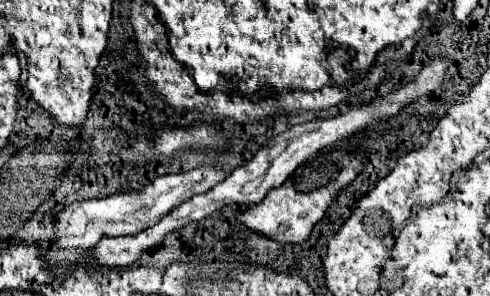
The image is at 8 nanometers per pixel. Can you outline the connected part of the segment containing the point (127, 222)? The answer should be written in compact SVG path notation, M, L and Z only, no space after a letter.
M199 167L185 173L165 175L157 177L139 193L119 193L105 199L87 199L87 201L75 201L69 207L65 207L55 217L55 243L59 249L75 249L83 247L89 249L95 245L103 235L131 235L139 233L145 227L151 227L161 221L163 215L179 207L185 199L191 199L193 195L209 191L215 183L219 183L223 177L227 177L227 171L219 171L215 167Z

